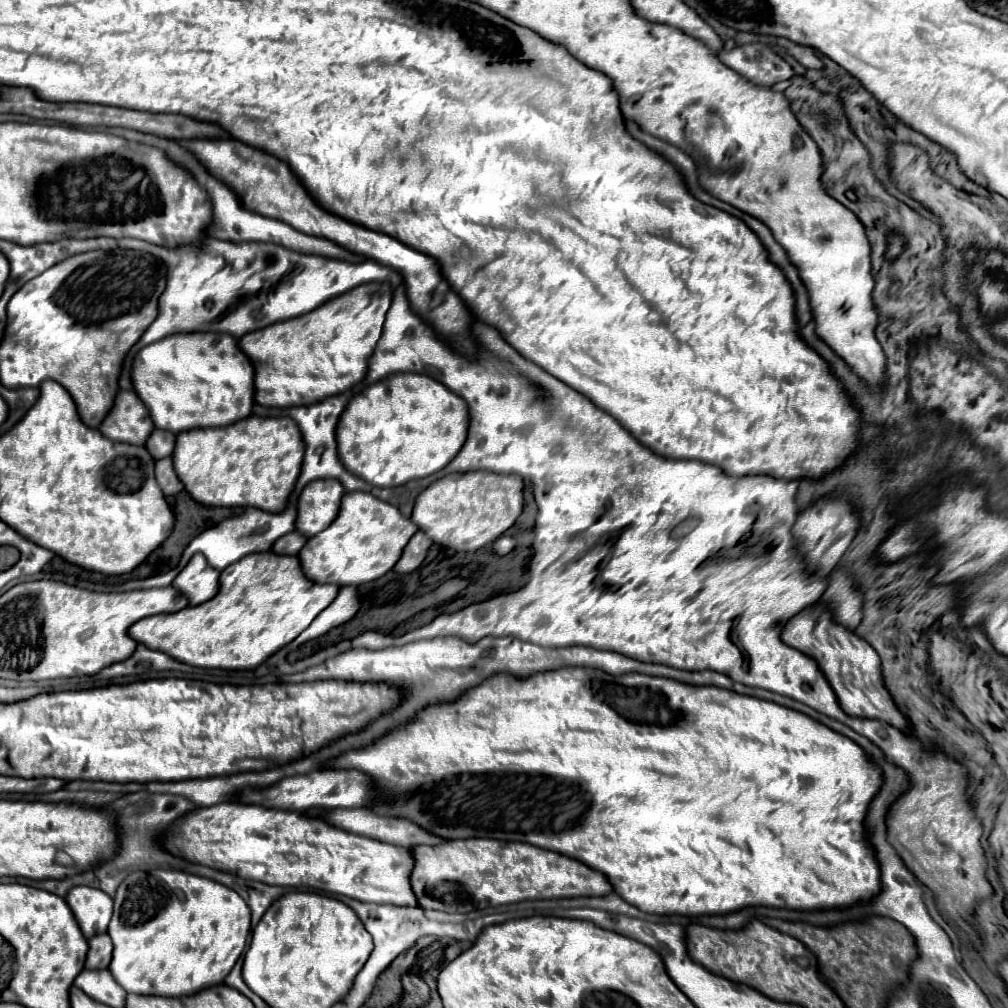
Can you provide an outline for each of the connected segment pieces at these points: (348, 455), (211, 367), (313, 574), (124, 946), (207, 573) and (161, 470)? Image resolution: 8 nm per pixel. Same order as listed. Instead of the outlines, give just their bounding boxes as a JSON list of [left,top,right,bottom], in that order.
[[337,374,467,488],[133,332,255,434],[299,492,419,586],[107,870,251,996],[173,554,219,606],[155,458,183,496]]

